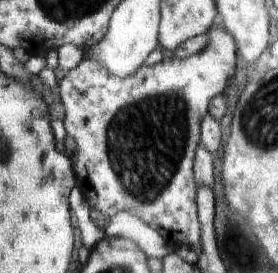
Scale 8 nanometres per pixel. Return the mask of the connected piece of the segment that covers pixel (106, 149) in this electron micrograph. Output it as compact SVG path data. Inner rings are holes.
M218 20L211 28L208 28L205 48L201 52L187 58L166 58L153 66L142 64L133 74L127 75L125 78L119 78L117 75L111 74L107 67L103 66L102 62L88 57L85 57L74 69L65 72L60 85L58 85L58 89L60 89L59 96L64 104L64 127L67 134L76 143L76 151L71 159L77 179L76 186L80 188L90 207L94 207L102 215L108 215L108 217L114 217L118 212L134 214L154 228L167 241L168 245L176 250L182 245L191 246L200 241L201 229L195 198L195 191L197 189L193 176L193 161L201 138L202 118L208 114L210 100L217 95L221 95L226 87L226 82L232 79L236 65L236 55L238 55L238 50L232 34Z

